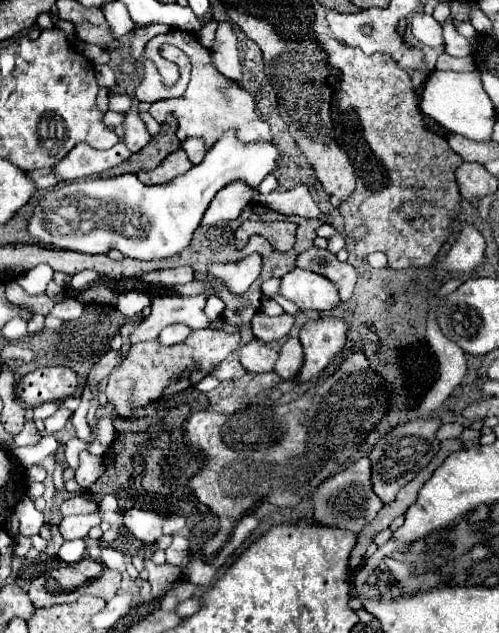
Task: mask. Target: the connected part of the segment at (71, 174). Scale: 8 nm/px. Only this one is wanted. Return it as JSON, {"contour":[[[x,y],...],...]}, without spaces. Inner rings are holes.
{"contour":[[[119,141],[115,147],[111,149],[93,149],[87,143],[79,143],[75,145],[65,159],[61,159],[55,167],[53,173],[59,181],[77,181],[77,179],[87,179],[93,175],[99,175],[115,165],[119,165],[121,161],[129,159],[131,151],[125,147],[123,141]]]}

